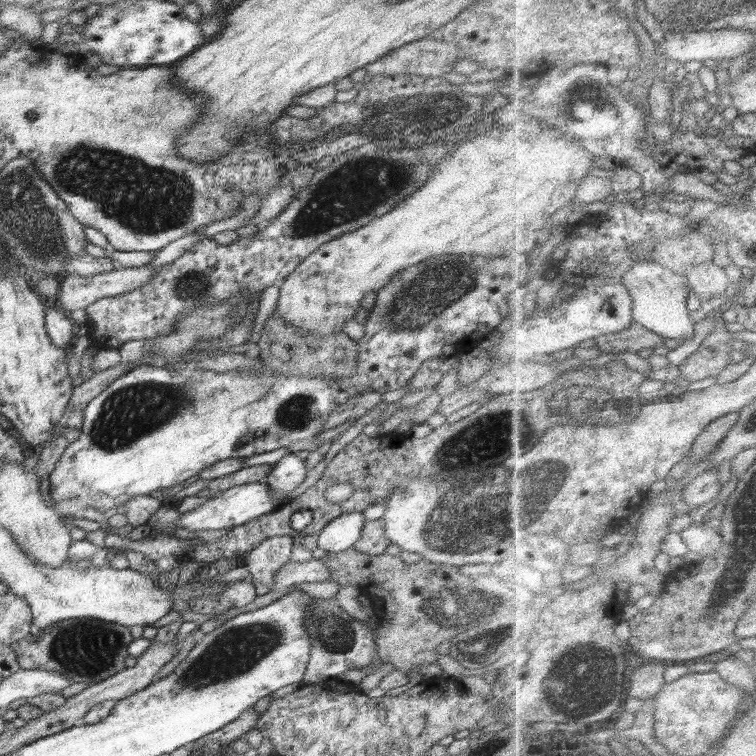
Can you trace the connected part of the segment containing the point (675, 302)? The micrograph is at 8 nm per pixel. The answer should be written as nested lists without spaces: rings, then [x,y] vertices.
[[[656,260],[638,262],[634,270],[624,276],[624,284],[634,296],[634,310],[636,322],[657,332],[658,336],[668,338],[673,344],[684,340],[694,340],[697,335],[698,323],[694,321],[688,308],[688,294],[690,294],[690,280],[684,274],[674,274],[672,268],[656,264]]]

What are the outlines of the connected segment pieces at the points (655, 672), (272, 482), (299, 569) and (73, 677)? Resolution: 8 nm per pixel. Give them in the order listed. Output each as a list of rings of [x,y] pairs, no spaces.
[[[646,661],[632,676],[632,686],[628,686],[628,694],[642,700],[656,698],[667,684],[666,670],[668,670],[668,662]]]
[[[285,451],[280,461],[268,471],[263,480],[270,485],[272,497],[276,499],[282,495],[288,496],[304,482],[306,474],[308,474],[306,461],[298,457],[296,453]]]
[[[321,560],[298,563],[288,562],[275,575],[277,589],[285,589],[295,584],[331,582],[332,572]]]
[[[86,617],[61,621],[58,626],[50,628],[50,632],[44,632],[34,640],[16,641],[11,647],[22,669],[58,672],[72,683],[86,682],[92,685],[126,668],[124,662],[129,656],[128,645],[132,639],[134,637],[129,628]]]

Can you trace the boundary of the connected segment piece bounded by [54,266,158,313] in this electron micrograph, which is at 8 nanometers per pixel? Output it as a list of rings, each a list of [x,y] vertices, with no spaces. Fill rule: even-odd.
[[[118,266],[112,272],[88,278],[67,275],[60,280],[59,290],[54,301],[68,313],[82,310],[101,298],[136,290],[154,277],[156,269],[158,268],[150,268],[150,266],[138,266],[138,268]]]

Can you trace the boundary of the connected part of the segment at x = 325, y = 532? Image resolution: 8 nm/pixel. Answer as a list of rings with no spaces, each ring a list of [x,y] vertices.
[[[361,512],[344,513],[330,519],[320,531],[318,549],[327,553],[340,553],[354,547],[360,539],[366,518]]]

